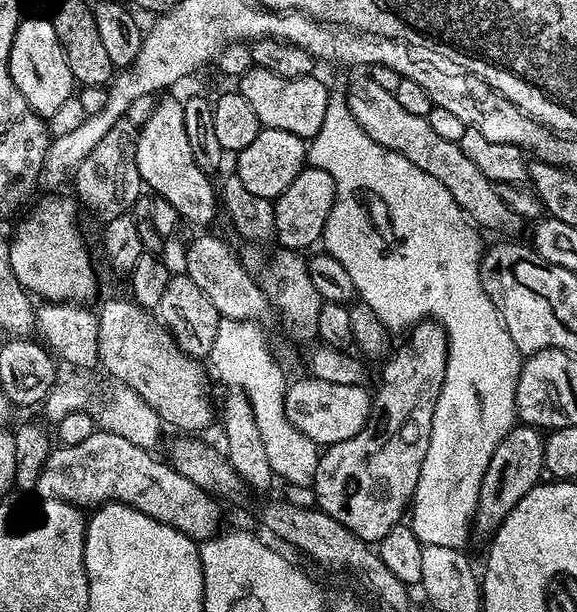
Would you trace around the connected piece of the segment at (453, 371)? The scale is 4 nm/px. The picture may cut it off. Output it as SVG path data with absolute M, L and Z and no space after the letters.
M332 88L330 95L325 123L321 123L321 131L310 138L307 147L308 162L314 168L329 171L335 184L333 211L325 223L321 245L333 259L337 259L337 263L341 263L341 267L345 267L349 279L353 279L358 300L375 312L384 329L407 331L428 319L449 327L447 374L435 400L429 451L425 451L425 463L421 463L421 475L409 509L409 524L424 546L466 550L467 540L473 534L481 479L485 479L489 459L493 459L497 443L501 443L501 439L505 439L508 431L517 424L515 396L524 358L517 343L513 343L497 307L483 289L479 263L483 259L485 245L479 242L476 226L463 208L441 182L433 179L433 175L409 163L405 155L389 151L381 147L381 143L369 139L349 111L347 94L342 88Z

